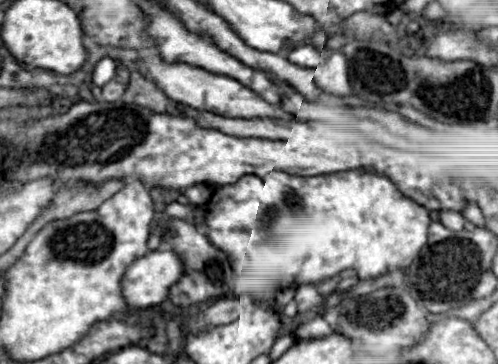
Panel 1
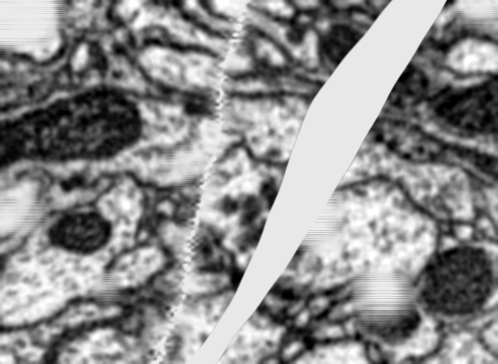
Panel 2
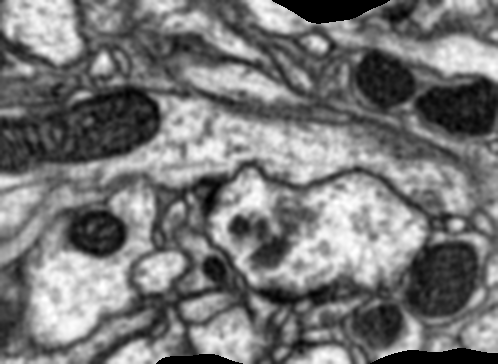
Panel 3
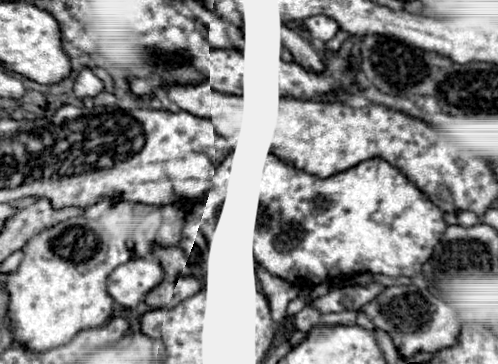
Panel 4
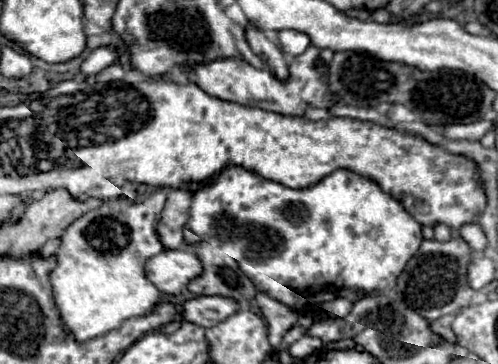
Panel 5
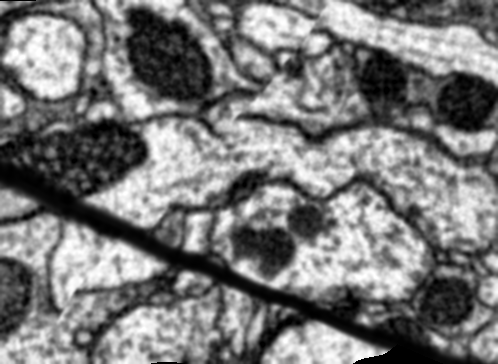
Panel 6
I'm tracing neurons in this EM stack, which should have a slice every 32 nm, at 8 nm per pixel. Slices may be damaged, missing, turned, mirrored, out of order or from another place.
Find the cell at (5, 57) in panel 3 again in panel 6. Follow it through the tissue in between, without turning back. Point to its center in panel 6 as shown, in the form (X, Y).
(9, 103)

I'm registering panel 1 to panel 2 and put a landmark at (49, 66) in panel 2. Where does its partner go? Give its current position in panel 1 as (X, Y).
(72, 80)

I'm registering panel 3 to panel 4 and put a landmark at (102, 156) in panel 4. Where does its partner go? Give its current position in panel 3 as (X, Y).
(117, 138)

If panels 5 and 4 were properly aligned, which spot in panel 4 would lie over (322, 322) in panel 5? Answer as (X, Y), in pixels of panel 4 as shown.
(320, 295)

